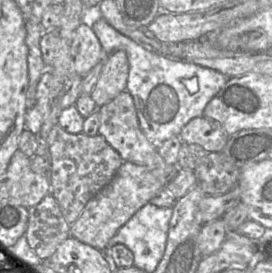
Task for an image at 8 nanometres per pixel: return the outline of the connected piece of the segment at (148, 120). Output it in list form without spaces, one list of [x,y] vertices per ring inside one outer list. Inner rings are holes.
[[[104,18],[96,21],[93,24],[92,29],[107,55],[119,50],[122,50],[127,54],[129,61],[129,75],[126,91],[128,91],[133,97],[142,132],[158,149],[165,140],[172,136],[179,136],[183,127],[191,119],[203,116],[207,104],[224,87],[230,78],[214,69],[158,54],[121,34],[109,25]]]

